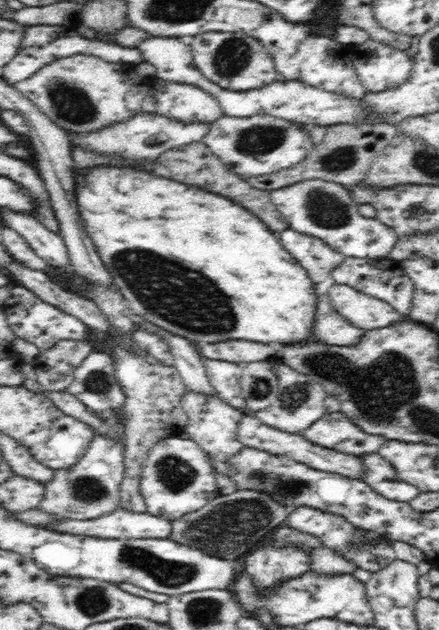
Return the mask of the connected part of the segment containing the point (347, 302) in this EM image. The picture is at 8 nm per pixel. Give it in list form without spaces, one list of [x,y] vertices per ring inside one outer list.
[[[335,284],[329,289],[328,296],[330,303],[334,305],[334,309],[342,315],[342,318],[345,318],[352,326],[364,330],[364,332],[388,327],[388,325],[396,325],[396,323],[400,323],[400,321],[405,321],[405,323],[411,322],[410,315],[400,315],[386,302],[365,295],[348,285]]]

